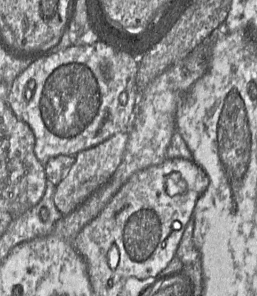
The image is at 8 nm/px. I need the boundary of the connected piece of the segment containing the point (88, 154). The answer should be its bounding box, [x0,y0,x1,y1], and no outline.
[54,132,128,215]

